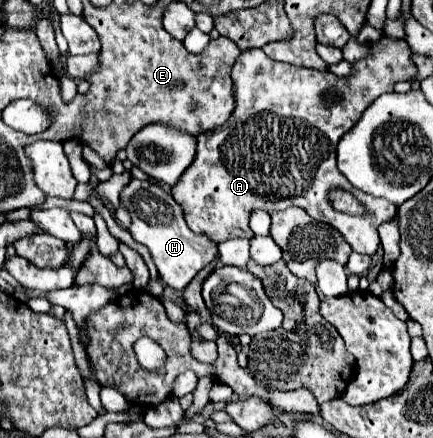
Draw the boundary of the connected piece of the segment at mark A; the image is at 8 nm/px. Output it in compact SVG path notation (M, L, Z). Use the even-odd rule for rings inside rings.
M382 37L372 43L368 57L354 61L352 73L348 77L336 77L328 71L304 69L274 61L261 48L244 51L231 71L236 95L236 109L232 117L222 127L198 135L196 159L182 175L180 183L172 189L176 203L182 207L186 223L190 223L196 233L206 233L214 243L222 243L230 237L252 239L248 219L254 209L266 209L268 213L274 213L294 205L304 209L318 223L326 223L340 231L340 235L344 235L354 251L366 255L376 253L376 249L380 247L378 225L394 219L398 207L386 199L376 199L358 189L356 193L352 193L352 185L344 179L344 175L340 175L336 167L336 145L340 137L356 125L356 121L376 97L380 97L382 93L390 93L398 81L408 81L412 79L412 75L416 75L416 67L410 61L408 43L390 37ZM324 91L332 91L332 105L322 97ZM330 189L344 189L352 193L366 209L364 215L348 215L336 211L328 199Z

